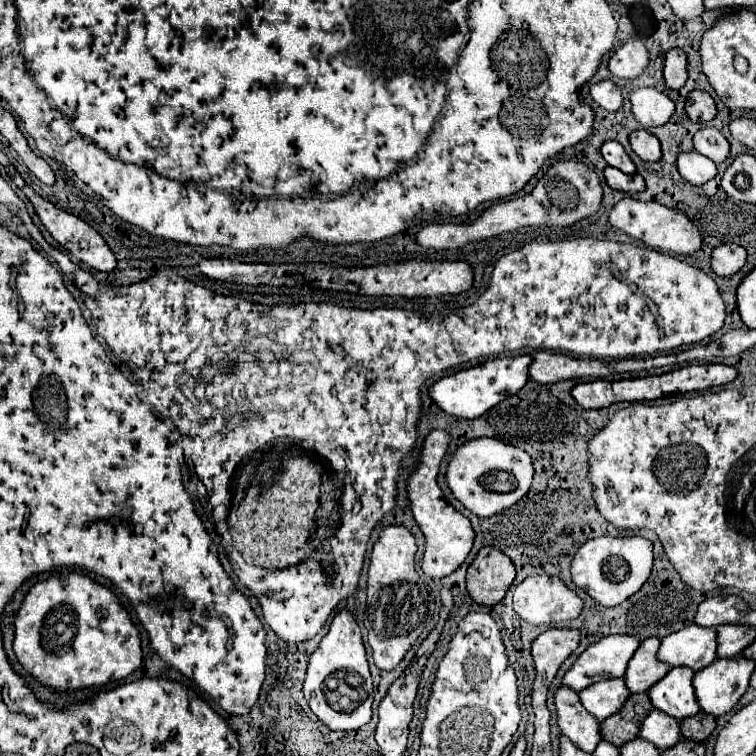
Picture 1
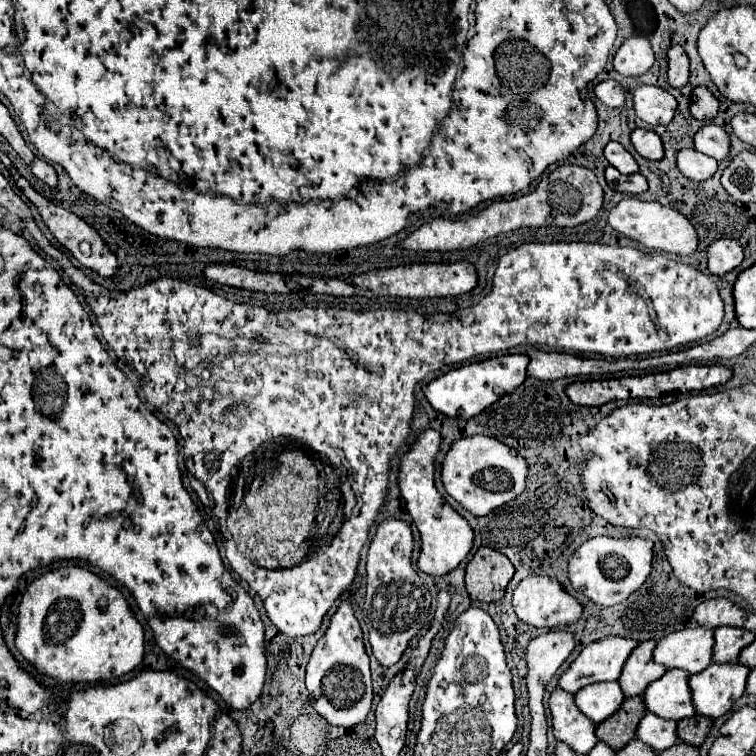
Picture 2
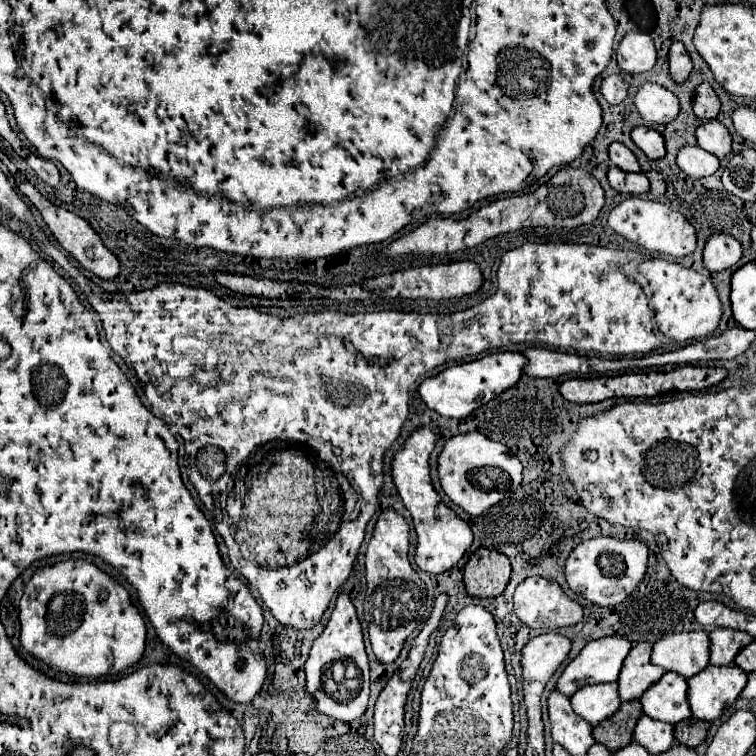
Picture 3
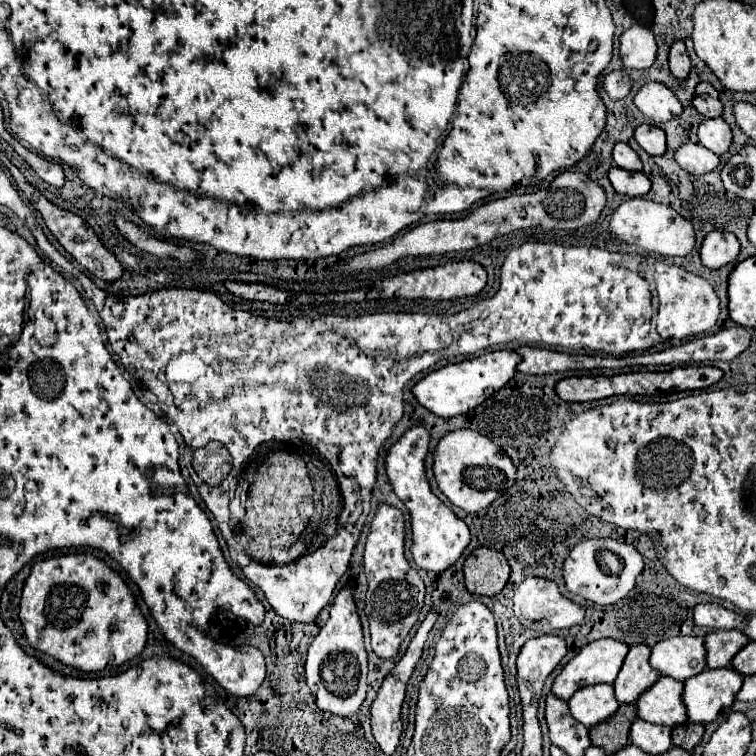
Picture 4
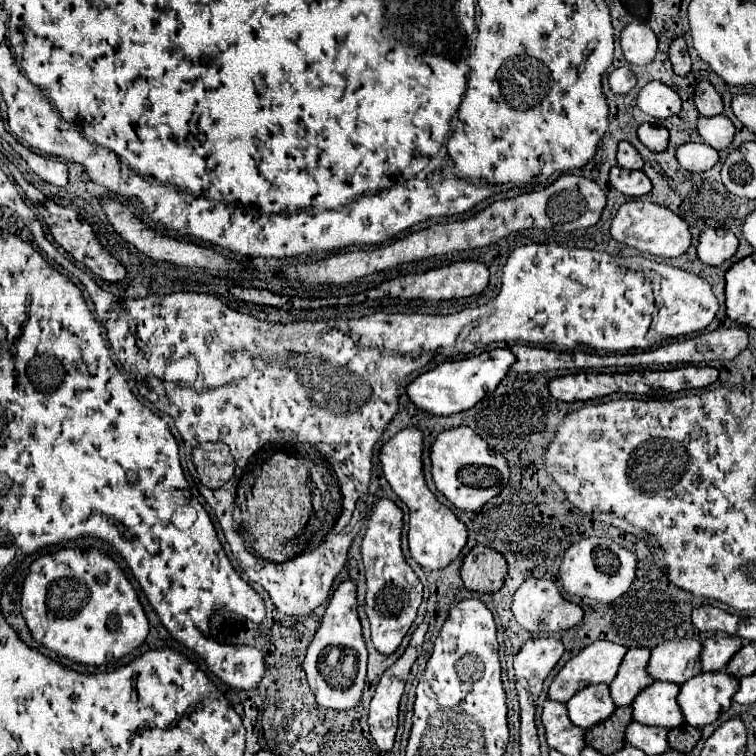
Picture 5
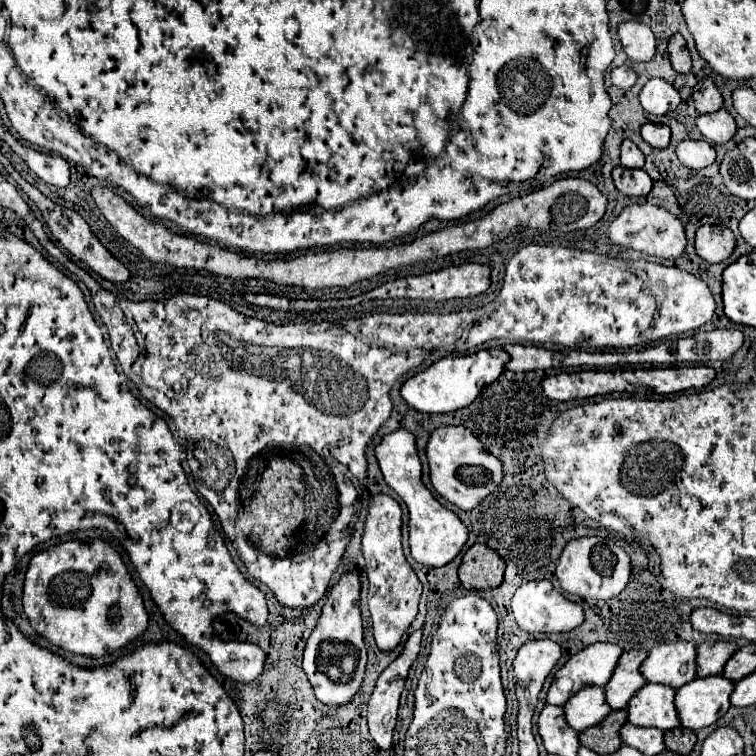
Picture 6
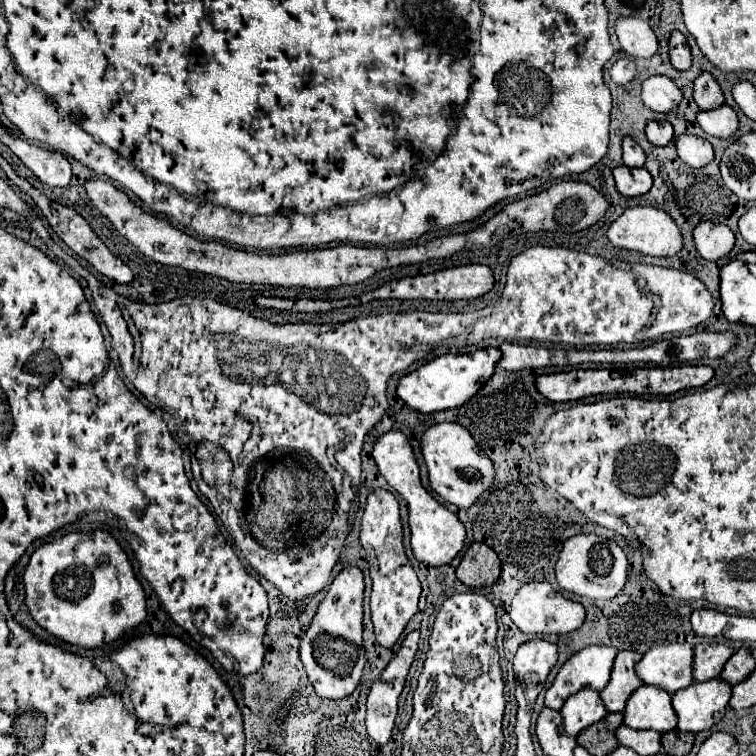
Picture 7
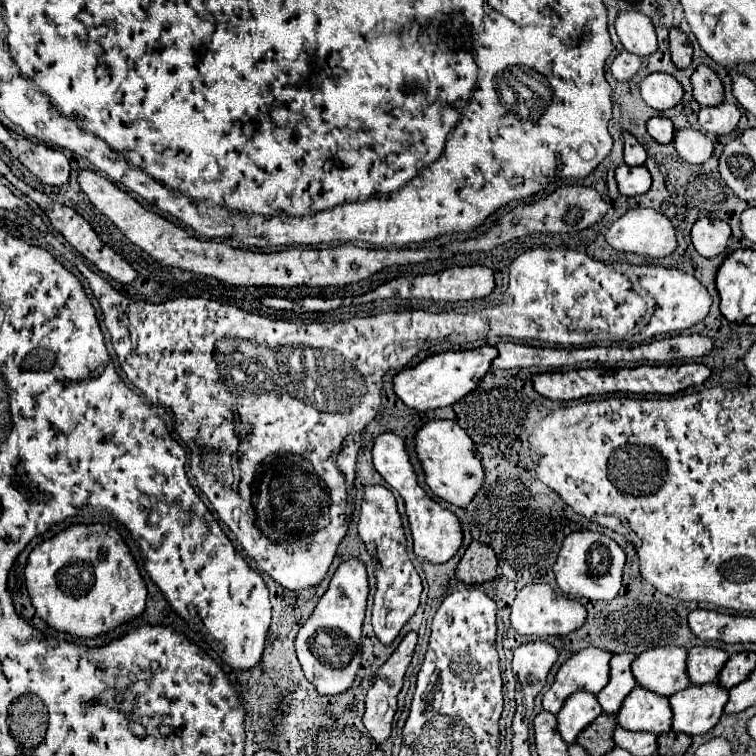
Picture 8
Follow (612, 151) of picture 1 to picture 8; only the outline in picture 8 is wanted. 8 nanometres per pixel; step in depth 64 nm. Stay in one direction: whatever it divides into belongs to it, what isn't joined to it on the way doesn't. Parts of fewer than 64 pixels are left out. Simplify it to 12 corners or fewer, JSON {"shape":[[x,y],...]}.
{"shape":[[624,132],[624,162],[642,166],[646,150]]}

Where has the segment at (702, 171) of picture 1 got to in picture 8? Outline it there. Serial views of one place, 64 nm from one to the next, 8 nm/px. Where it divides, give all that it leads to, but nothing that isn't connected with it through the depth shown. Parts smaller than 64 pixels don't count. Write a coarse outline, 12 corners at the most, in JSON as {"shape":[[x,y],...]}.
{"shape":[[676,130],[680,158],[702,164],[712,156],[712,140],[700,130]]}

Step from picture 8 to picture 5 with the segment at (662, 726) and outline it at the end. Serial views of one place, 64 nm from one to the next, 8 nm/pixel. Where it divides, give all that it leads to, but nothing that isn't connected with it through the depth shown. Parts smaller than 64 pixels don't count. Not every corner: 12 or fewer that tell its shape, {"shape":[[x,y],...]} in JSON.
{"shape":[[652,682],[634,698],[632,720],[682,726],[678,686]]}

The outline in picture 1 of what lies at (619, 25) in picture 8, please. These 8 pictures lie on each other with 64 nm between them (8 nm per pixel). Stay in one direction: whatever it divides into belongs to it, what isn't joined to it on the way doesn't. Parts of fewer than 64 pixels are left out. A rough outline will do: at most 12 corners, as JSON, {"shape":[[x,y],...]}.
{"shape":[[630,40],[612,54],[618,78],[636,78],[648,66],[644,42]]}

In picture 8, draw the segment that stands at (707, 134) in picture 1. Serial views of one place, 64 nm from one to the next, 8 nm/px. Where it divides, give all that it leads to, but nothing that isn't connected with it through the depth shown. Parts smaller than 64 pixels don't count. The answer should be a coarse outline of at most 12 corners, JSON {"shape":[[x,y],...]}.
{"shape":[[734,104],[702,106],[698,122],[706,132],[730,134],[740,120]]}

